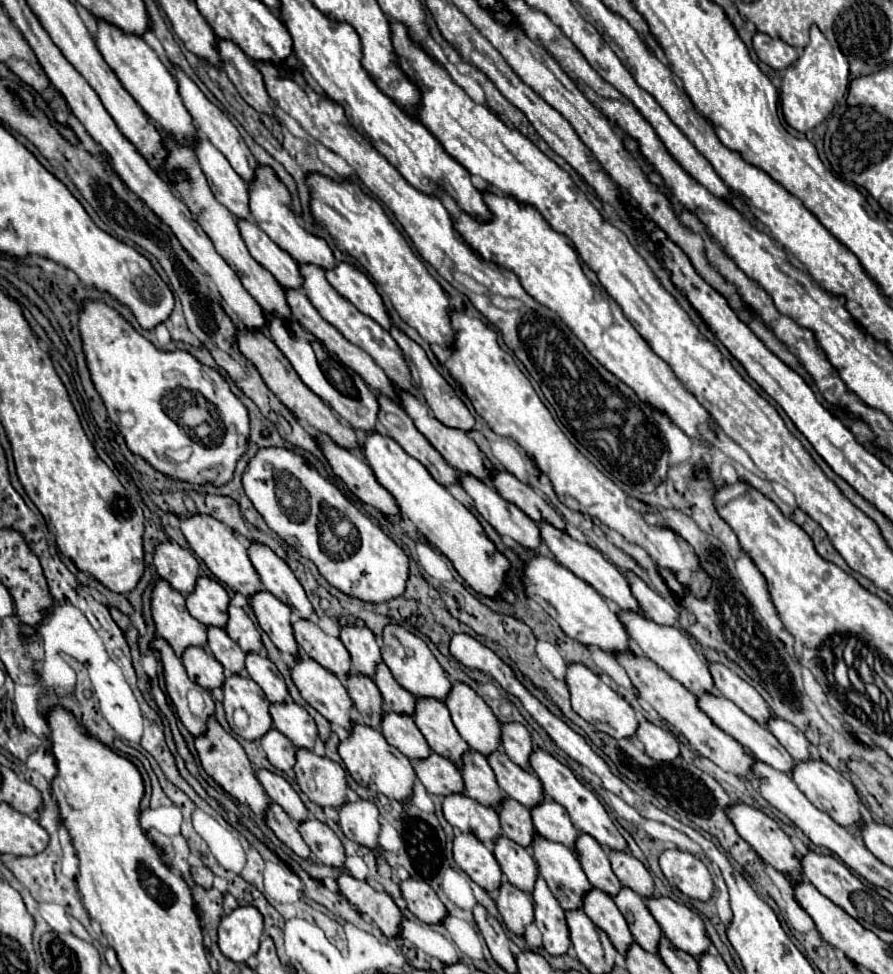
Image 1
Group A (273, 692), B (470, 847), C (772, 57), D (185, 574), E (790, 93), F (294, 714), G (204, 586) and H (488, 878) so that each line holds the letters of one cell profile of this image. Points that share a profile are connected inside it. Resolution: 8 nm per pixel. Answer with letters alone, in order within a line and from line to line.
A
B H
C
D
E
F
G

